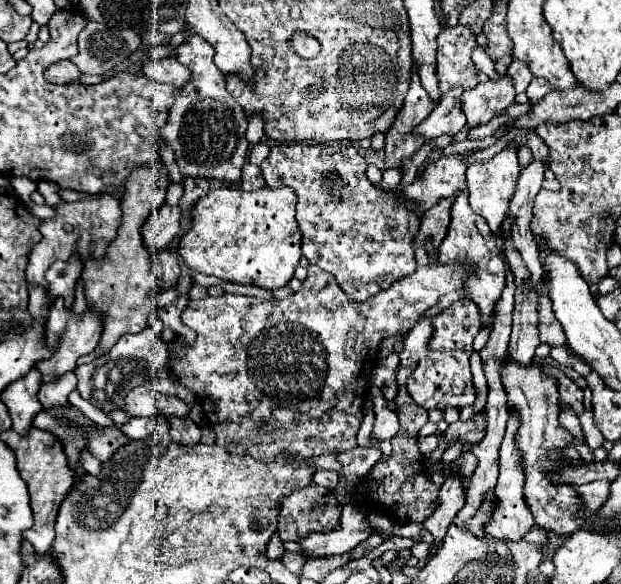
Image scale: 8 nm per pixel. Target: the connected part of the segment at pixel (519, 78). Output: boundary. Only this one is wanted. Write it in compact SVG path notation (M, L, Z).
M512 57L512 63L508 67L508 75L514 79L514 87L516 87L516 93L524 93L528 83L532 81L532 71L528 69L528 65L520 63L520 59Z

